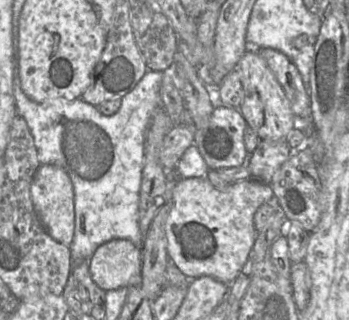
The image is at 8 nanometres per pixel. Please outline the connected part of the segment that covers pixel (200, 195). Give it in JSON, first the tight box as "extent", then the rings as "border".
{"extent":[165,177,274,285],"border":[[[192,177],[171,185],[170,196],[172,208],[165,225],[169,259],[189,279],[210,276],[231,285],[250,260],[258,233],[254,214],[274,196],[270,185],[248,178],[220,191],[207,178]]]}

